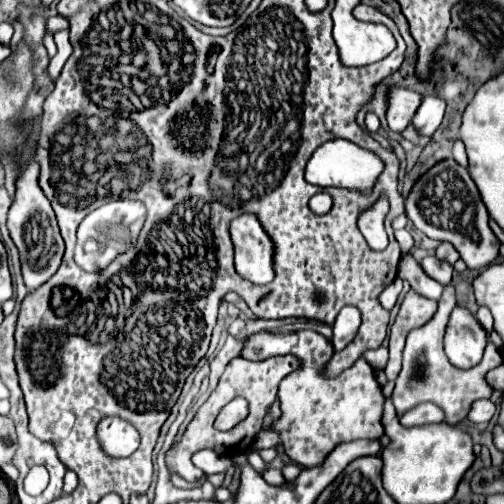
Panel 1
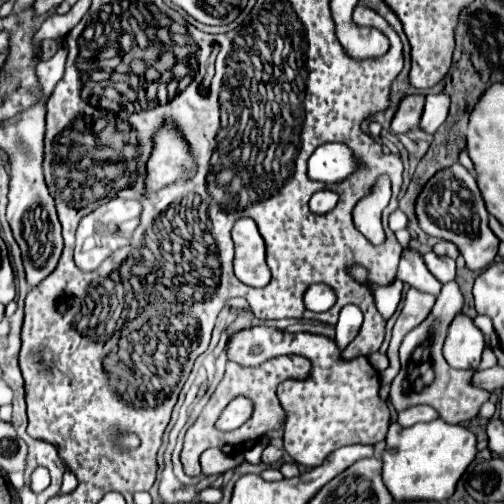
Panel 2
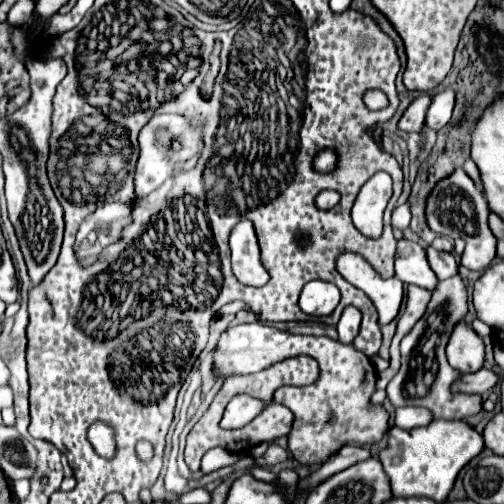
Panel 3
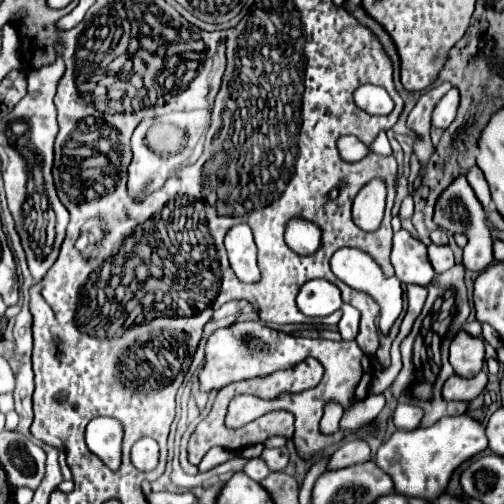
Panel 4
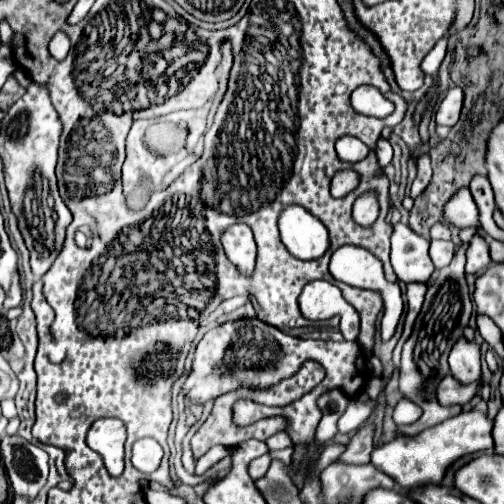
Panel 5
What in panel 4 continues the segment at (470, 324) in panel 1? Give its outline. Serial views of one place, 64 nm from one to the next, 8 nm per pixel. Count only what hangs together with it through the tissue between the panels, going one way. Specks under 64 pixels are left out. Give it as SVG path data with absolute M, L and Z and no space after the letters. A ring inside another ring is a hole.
M464 330L458 332L450 346L450 364L454 374L462 378L474 378L484 366L484 342L468 336Z

